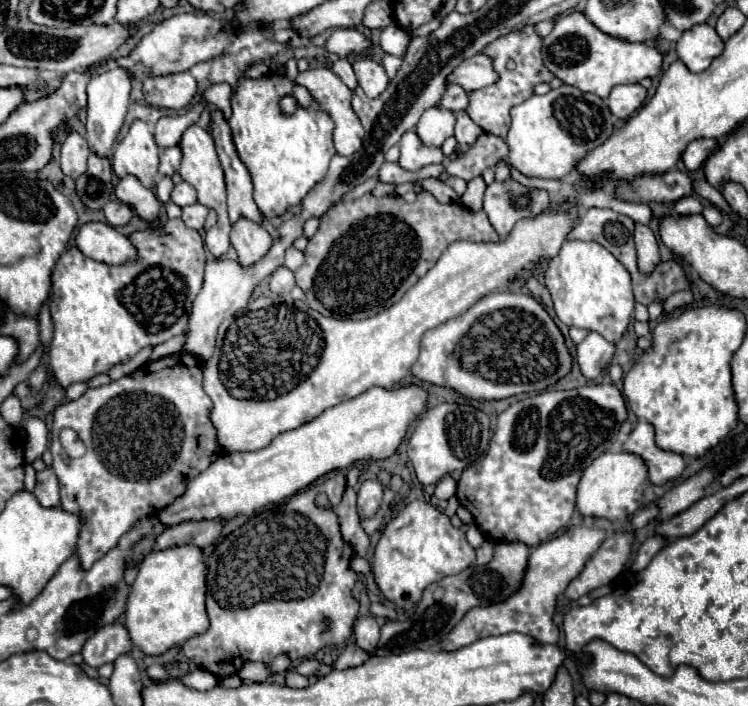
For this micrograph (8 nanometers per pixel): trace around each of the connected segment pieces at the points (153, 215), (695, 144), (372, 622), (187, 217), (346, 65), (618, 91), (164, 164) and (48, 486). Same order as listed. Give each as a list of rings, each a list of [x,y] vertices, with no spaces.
[[[126,175],[122,179],[118,179],[116,187],[114,187],[116,197],[122,203],[128,203],[130,207],[136,209],[136,213],[144,219],[144,221],[156,221],[158,219],[158,199],[156,195],[144,187],[134,175]]]
[[[696,139],[696,141],[692,141],[686,149],[686,153],[682,155],[686,169],[688,171],[700,169],[716,147],[718,147],[718,139]]]
[[[368,615],[368,617],[360,617],[354,625],[354,637],[356,637],[356,645],[360,649],[364,649],[366,653],[374,655],[374,649],[378,645],[378,639],[380,639],[380,625],[378,621]]]
[[[194,203],[194,205],[188,205],[188,207],[182,209],[182,221],[190,229],[196,229],[196,231],[204,229],[206,215],[208,215],[208,207],[204,207],[202,203]]]
[[[336,59],[332,63],[332,71],[336,71],[350,89],[356,87],[356,77],[354,77],[354,71],[352,71],[352,65],[348,59]]]
[[[616,85],[608,97],[608,107],[618,119],[628,119],[636,109],[642,107],[644,99],[646,89],[642,85]]]
[[[178,145],[162,149],[158,173],[160,173],[160,175],[166,175],[166,177],[172,177],[172,175],[178,171],[178,167],[180,167],[180,155],[182,155],[182,151],[180,151]]]
[[[44,467],[40,473],[36,473],[36,489],[34,495],[44,507],[56,507],[60,505],[58,495],[58,479],[52,467]]]

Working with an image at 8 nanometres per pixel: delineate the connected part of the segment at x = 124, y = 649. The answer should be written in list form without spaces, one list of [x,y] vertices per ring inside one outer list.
[[[112,623],[102,627],[92,639],[82,647],[84,663],[90,667],[100,667],[104,663],[116,661],[120,655],[132,651],[132,641],[122,623]]]

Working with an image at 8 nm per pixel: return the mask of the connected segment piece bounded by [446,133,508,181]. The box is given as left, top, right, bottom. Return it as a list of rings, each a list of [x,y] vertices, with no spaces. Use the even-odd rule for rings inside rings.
[[[482,133],[474,145],[466,149],[464,155],[446,161],[446,173],[470,181],[482,175],[484,169],[496,165],[500,159],[508,157],[508,145],[502,137],[492,133]]]

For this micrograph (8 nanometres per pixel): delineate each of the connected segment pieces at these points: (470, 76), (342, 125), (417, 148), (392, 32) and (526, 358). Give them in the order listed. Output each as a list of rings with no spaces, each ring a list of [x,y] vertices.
[[[482,53],[460,63],[460,67],[456,67],[456,71],[452,73],[452,79],[448,79],[448,83],[458,83],[466,91],[482,89],[486,85],[492,85],[494,81],[498,81],[498,73],[492,65],[492,59]]]
[[[310,69],[310,71],[304,71],[304,73],[298,73],[296,77],[296,83],[298,85],[304,85],[310,95],[322,103],[324,111],[328,111],[336,123],[334,127],[334,147],[338,151],[338,155],[354,155],[356,151],[360,151],[362,147],[362,137],[364,137],[364,129],[362,129],[362,123],[360,119],[356,117],[354,109],[352,109],[352,91],[342,83],[342,79],[332,73],[330,69]]]
[[[408,131],[402,135],[400,141],[400,161],[398,165],[406,171],[418,171],[420,167],[430,165],[430,155],[434,161],[434,151],[440,151],[440,147],[426,147],[422,145],[416,131]]]
[[[390,23],[380,35],[380,47],[388,55],[402,57],[406,47],[408,47],[408,39],[410,39],[408,31],[404,31],[402,27],[396,27],[396,23]]]
[[[494,291],[464,315],[424,333],[412,375],[468,399],[494,401],[556,385],[570,373],[572,361],[562,331],[530,293]]]

